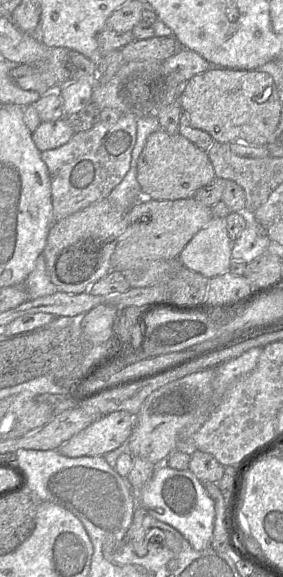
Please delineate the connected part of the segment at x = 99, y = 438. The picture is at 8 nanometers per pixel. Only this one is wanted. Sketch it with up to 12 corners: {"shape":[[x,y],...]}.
{"shape":[[134,415],[99,417],[62,444],[67,457],[104,456],[132,435]]}

